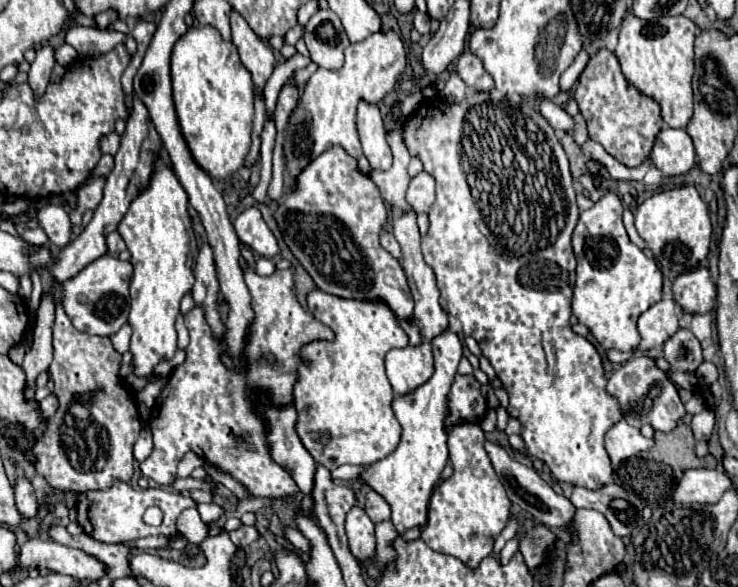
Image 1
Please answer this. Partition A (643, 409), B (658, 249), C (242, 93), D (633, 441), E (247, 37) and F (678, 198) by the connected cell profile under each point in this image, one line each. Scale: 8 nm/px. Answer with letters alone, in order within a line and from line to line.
A
B F
C
D
E

